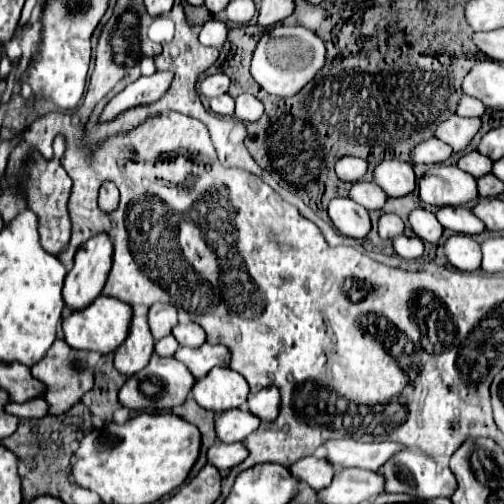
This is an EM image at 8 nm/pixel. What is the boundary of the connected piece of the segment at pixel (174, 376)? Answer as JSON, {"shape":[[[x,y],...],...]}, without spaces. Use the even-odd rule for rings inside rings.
{"shape":[[[153,354],[149,366],[143,368],[139,374],[131,376],[123,384],[123,388],[119,392],[119,402],[133,412],[157,414],[157,412],[165,412],[165,410],[173,410],[175,406],[181,406],[187,400],[193,386],[195,386],[195,378],[191,376],[191,372],[185,364],[181,364],[175,358],[161,358],[161,356]],[[149,378],[161,378],[161,380],[149,380]]]}

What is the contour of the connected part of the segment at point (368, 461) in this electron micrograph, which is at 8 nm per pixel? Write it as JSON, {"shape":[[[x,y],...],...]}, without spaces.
{"shape":[[[329,440],[325,444],[327,458],[335,468],[363,468],[377,472],[391,456],[407,450],[399,442],[357,442],[357,440]]]}

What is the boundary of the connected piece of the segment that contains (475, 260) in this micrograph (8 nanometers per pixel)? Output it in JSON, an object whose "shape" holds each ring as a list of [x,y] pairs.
{"shape":[[[455,234],[445,244],[445,254],[449,262],[465,272],[473,272],[481,268],[481,246],[471,236]]]}

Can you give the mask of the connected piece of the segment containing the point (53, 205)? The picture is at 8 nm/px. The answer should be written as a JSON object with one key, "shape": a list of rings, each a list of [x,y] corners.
{"shape":[[[35,154],[27,168],[25,168],[25,192],[27,192],[27,202],[29,208],[35,212],[37,222],[39,222],[39,240],[43,250],[47,250],[49,254],[57,256],[59,252],[63,252],[67,248],[67,240],[71,236],[71,226],[69,226],[69,218],[67,218],[67,200],[71,194],[71,178],[67,176],[67,172],[63,170],[63,166],[59,164],[59,160],[47,160],[43,162],[43,158],[39,154]]]}

